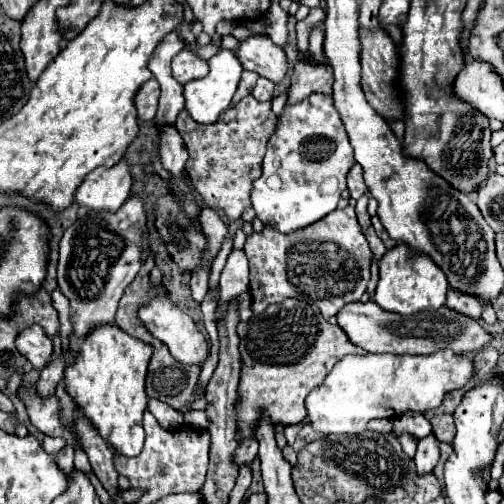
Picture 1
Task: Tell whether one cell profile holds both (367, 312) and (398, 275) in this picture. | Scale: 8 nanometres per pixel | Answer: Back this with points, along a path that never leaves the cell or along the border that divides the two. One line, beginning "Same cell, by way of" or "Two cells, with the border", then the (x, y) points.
Two cells, with the border (372, 300), (384, 311), (399, 313), (400, 315), (437, 311), (440, 307), (444, 306)

